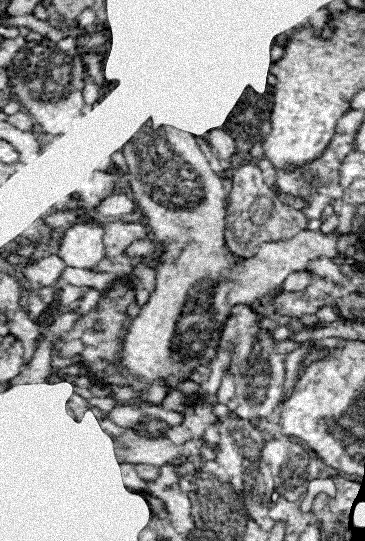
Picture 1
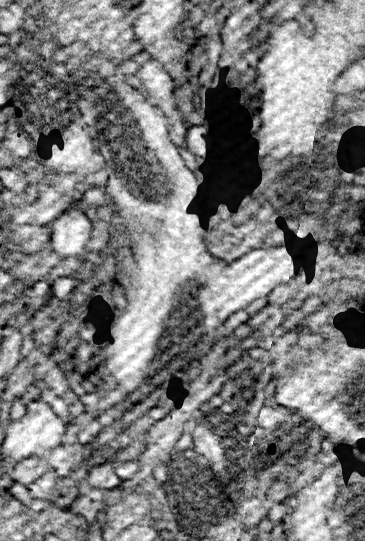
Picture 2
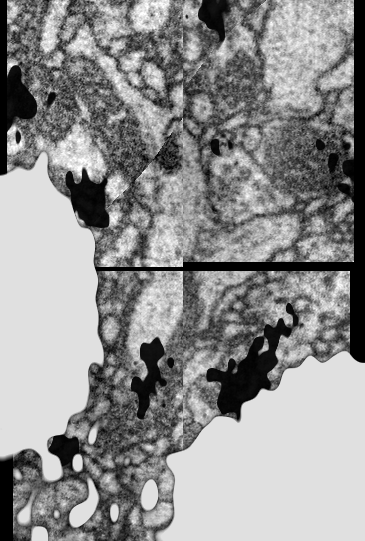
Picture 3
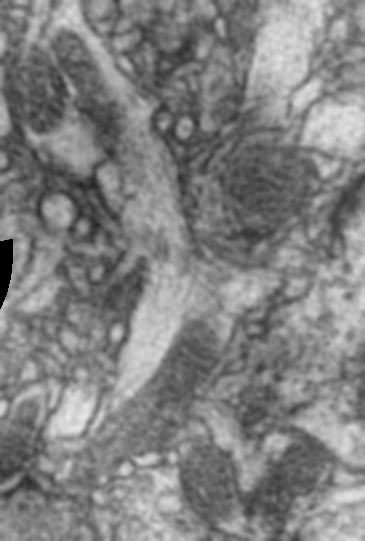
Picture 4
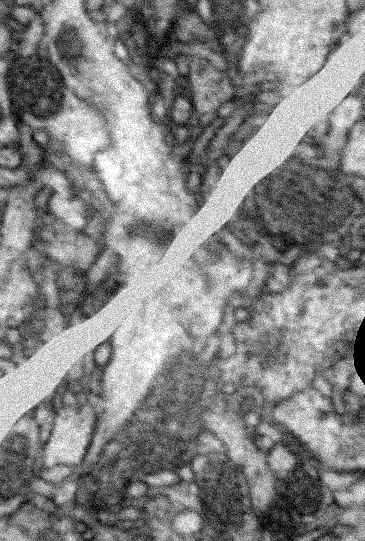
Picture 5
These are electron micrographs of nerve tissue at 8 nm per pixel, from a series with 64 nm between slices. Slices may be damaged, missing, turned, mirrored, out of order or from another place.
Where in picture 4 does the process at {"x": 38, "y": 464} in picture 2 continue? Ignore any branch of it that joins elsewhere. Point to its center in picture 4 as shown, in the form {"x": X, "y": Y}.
{"x": 44, "y": 464}

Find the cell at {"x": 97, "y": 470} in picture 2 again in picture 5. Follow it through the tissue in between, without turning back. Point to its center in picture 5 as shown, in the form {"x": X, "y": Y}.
{"x": 137, "y": 491}

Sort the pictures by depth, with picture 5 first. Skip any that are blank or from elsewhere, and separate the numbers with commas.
5, 4, 3, 2, 1

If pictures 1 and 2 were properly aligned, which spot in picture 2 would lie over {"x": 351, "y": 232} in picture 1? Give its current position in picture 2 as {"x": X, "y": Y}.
{"x": 357, "y": 213}

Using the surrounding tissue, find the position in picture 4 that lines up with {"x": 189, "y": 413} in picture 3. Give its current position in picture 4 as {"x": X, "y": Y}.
{"x": 208, "y": 436}

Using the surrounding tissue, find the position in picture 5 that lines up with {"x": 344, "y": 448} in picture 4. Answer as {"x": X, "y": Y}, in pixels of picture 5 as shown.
{"x": 328, "y": 447}

